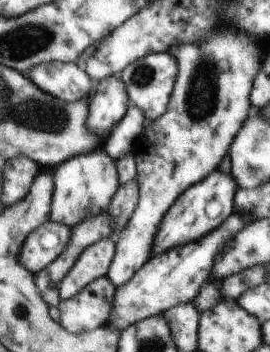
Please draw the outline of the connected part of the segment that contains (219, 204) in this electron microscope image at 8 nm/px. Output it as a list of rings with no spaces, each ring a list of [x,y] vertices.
[[[219,169],[210,173],[200,183],[189,187],[178,197],[177,202],[162,218],[158,233],[154,235],[150,257],[168,253],[170,249],[182,247],[186,243],[194,243],[194,241],[206,237],[216,227],[220,227],[234,212],[234,195],[236,195],[238,189],[238,183],[234,181],[234,177],[230,173],[222,173]]]

